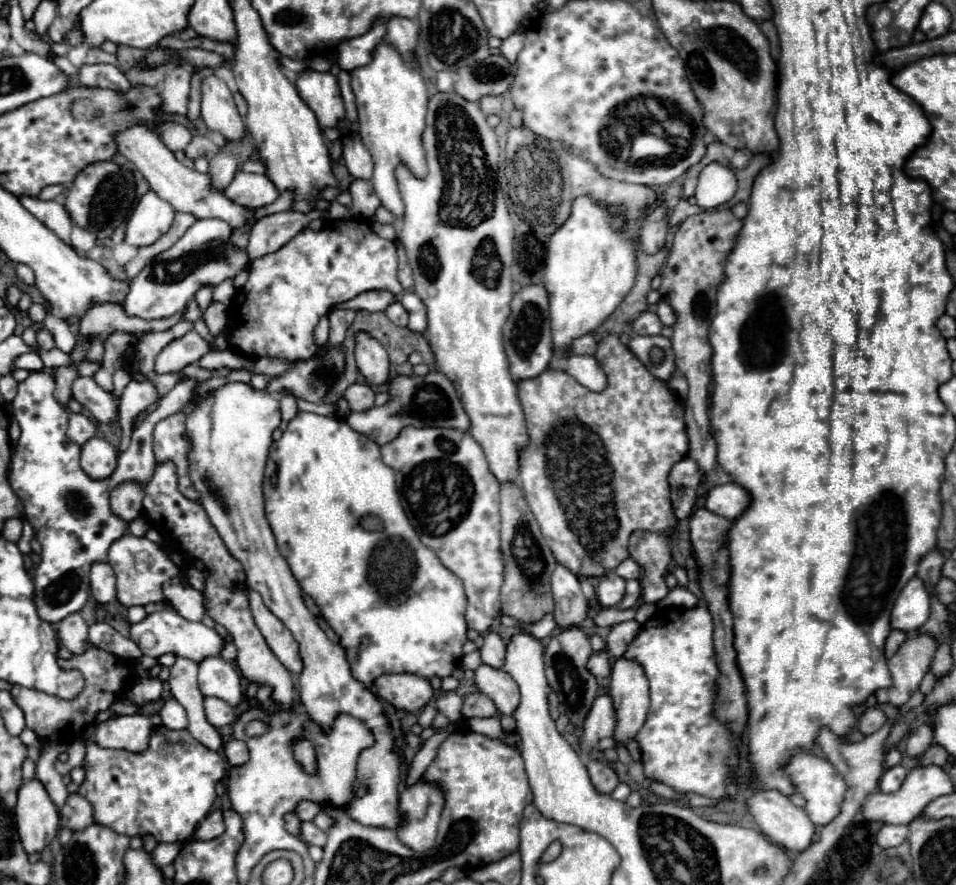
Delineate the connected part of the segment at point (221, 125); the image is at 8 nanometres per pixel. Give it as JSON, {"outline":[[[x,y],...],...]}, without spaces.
{"outline":[[[214,75],[202,79],[202,119],[210,131],[220,133],[228,143],[246,137],[244,119],[236,109],[228,85]]]}

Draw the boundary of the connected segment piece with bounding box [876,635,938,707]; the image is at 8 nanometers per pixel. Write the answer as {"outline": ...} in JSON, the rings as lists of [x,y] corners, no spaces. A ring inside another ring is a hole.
{"outline":[[[910,635],[898,653],[888,661],[892,685],[876,691],[878,703],[890,703],[896,707],[906,705],[910,695],[920,687],[920,681],[928,673],[936,647],[938,643],[934,637]]]}

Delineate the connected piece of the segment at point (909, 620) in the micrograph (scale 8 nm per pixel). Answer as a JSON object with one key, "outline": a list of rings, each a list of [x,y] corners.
{"outline":[[[914,577],[898,595],[892,609],[892,629],[914,633],[928,621],[930,615],[930,595],[922,579]]]}

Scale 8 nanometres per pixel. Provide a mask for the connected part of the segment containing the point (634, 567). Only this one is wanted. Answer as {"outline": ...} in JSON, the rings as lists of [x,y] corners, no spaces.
{"outline":[[[626,559],[618,565],[616,573],[622,577],[622,579],[638,579],[640,577],[640,565],[634,563],[634,559]]]}

